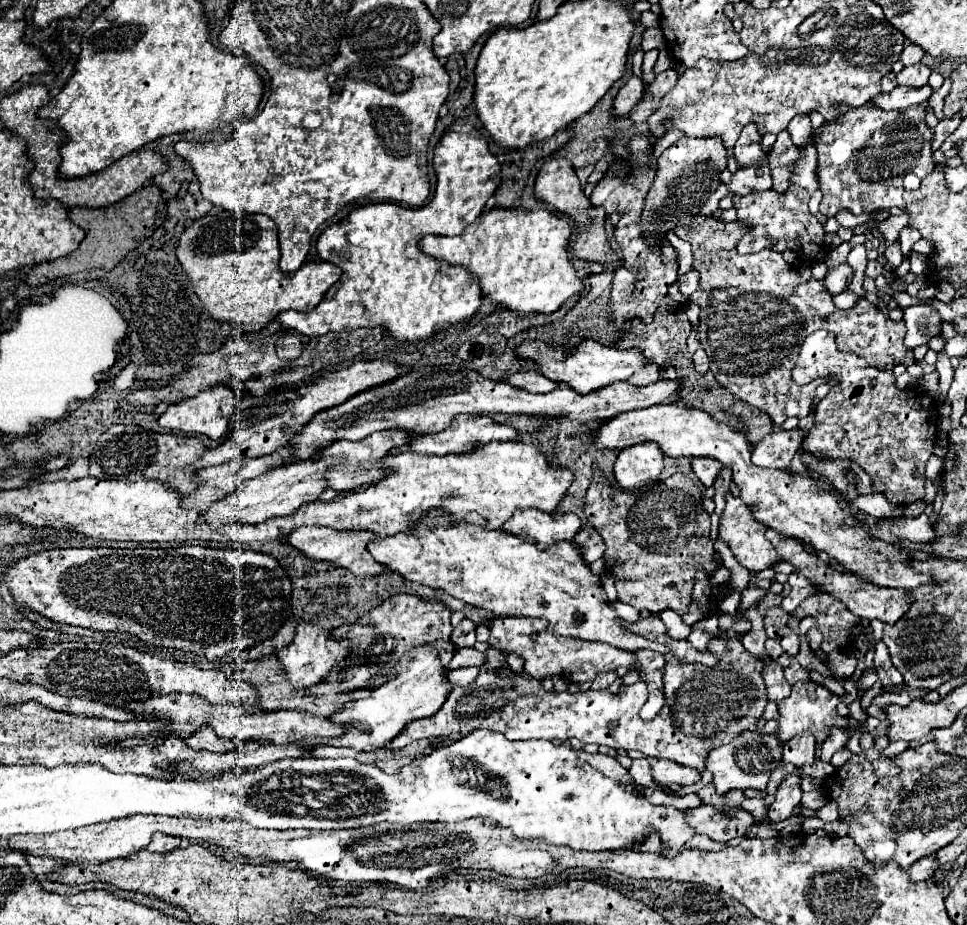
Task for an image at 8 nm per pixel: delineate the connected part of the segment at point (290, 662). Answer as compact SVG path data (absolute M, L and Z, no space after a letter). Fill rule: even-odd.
M300 623L296 627L294 641L278 653L278 661L284 665L286 677L294 687L312 687L320 683L340 661L348 659L350 655L352 655L350 641L334 639L332 629L324 629L312 623Z

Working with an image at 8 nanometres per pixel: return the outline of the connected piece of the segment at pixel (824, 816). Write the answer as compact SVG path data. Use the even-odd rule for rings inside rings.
M828 801L816 812L816 817L824 821L836 821L838 819L838 807L836 801Z

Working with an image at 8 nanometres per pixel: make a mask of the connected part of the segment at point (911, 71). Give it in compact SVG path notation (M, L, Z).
M918 63L918 65L910 65L910 67L904 67L898 75L896 75L896 81L898 85L906 85L906 87L924 87L928 85L928 77L930 77L930 67Z

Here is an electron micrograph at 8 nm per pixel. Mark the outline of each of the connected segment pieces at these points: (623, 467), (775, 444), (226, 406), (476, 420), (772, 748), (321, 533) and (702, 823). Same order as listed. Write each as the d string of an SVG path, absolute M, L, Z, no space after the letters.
M638 443L620 451L614 469L622 489L638 489L658 479L664 469L664 453L656 443Z
M798 427L792 431L784 431L784 429L772 431L754 447L754 455L752 455L754 465L764 469L788 467L794 455L798 453L798 449L802 447L804 437L806 437L804 431Z
M216 385L216 387L210 387L206 391L200 391L192 399L186 399L182 403L170 405L166 409L166 413L162 413L158 417L158 423L160 423L160 427L172 429L172 431L180 431L180 433L200 433L200 435L206 435L210 439L220 439L226 433L226 429L228 429L230 415L234 413L236 403L238 403L236 401L236 395L234 395L234 391L230 387Z
M456 417L446 431L426 433L410 441L408 449L424 455L466 453L490 441L516 441L518 431L510 425L500 425L492 417Z
M744 733L740 737L736 737L732 743L728 745L722 745L720 749L714 749L710 755L708 755L708 761L706 761L706 767L708 771L714 773L714 787L718 793L728 793L732 789L758 789L758 791L764 791L768 781L770 781L770 775L774 769L780 767L780 761L782 761L782 743L780 739L772 733L772 735L764 735L764 733L758 733L752 735L752 733Z
M298 527L288 537L284 537L282 541L300 549L306 557L310 557L314 561L328 561L332 565L338 565L338 567L344 567L344 569L352 571L354 575L378 575L378 573L384 573L386 567L376 563L366 549L366 545L374 539L376 539L376 535L368 533L368 531L338 533L338 531L328 529L328 527Z
M702 805L698 809L686 809L688 823L696 833L704 833L714 841L730 841L734 837L744 837L748 827L754 823L752 815L744 809L732 809L732 813L720 813L712 805Z

